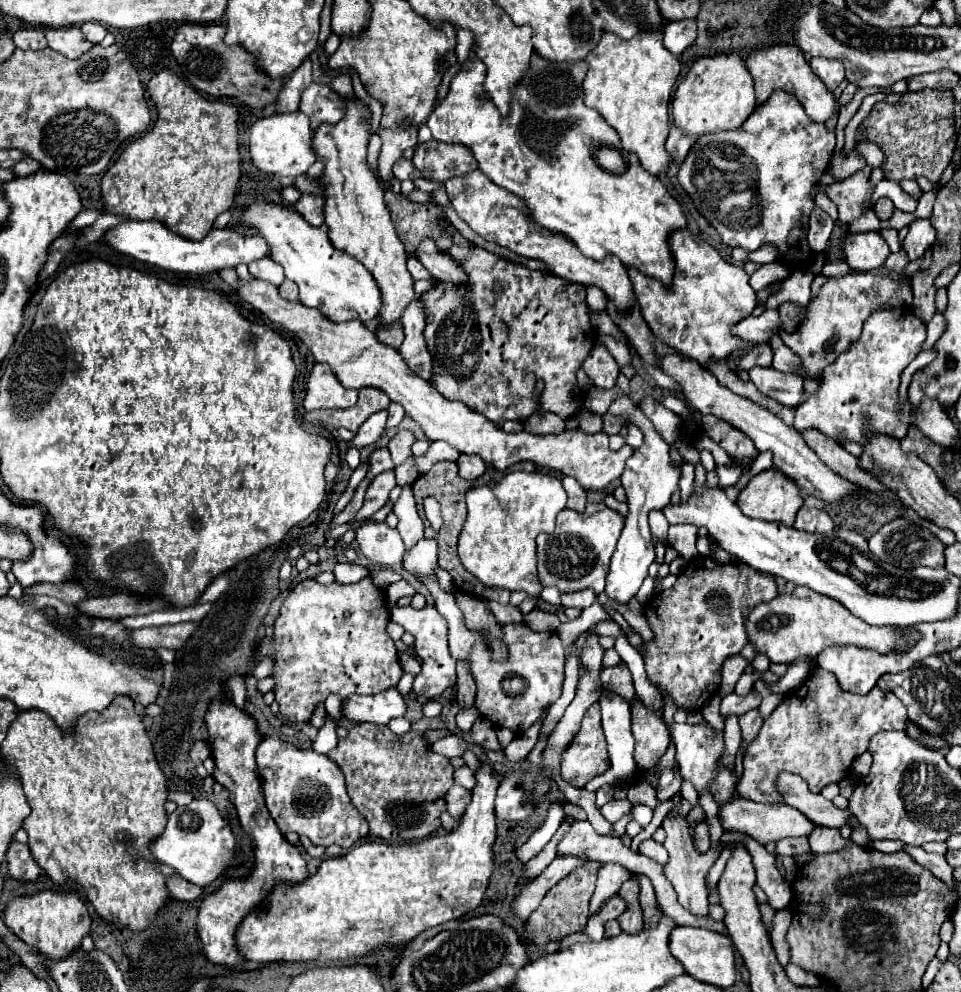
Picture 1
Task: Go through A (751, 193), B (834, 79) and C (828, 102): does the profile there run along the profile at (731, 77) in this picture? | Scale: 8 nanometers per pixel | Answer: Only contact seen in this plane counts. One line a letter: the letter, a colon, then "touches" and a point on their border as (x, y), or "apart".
A: touches (729, 129)
B: apart
C: touches (753, 81)

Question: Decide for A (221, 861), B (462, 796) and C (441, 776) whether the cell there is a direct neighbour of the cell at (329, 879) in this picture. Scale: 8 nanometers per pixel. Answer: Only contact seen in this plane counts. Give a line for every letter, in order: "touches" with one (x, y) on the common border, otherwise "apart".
A: apart
B: touches (466, 807)
C: touches (402, 842)

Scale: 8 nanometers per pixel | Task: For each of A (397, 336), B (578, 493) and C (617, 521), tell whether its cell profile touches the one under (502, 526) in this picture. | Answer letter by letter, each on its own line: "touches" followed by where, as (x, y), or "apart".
A: apart
B: touches (564, 492)
C: touches (536, 546)

